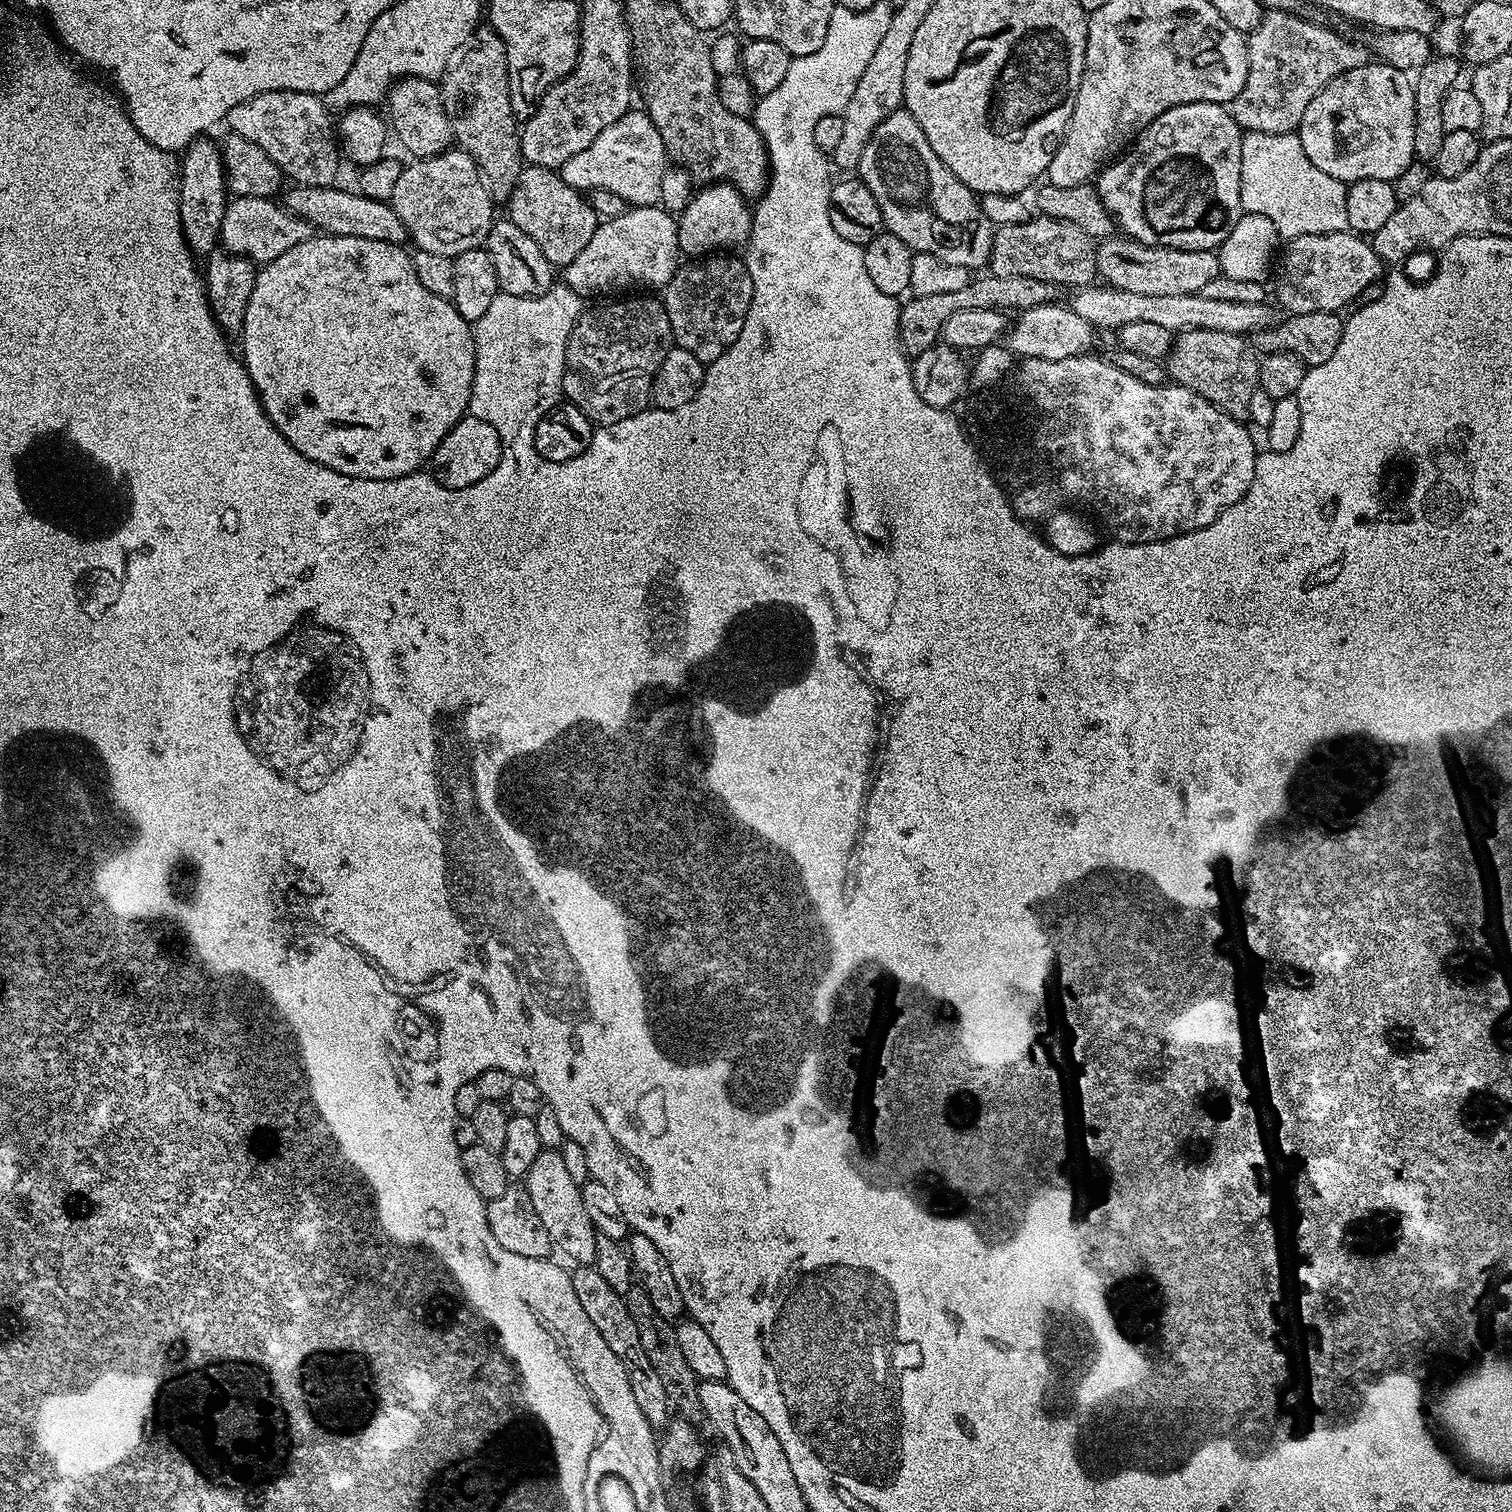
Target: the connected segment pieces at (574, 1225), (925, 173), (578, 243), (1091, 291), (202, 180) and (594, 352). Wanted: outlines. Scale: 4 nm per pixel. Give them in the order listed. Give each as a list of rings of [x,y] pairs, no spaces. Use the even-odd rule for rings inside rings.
[[[542,1150],[522,1178],[522,1184],[527,1207],[535,1216],[547,1243],[551,1247],[553,1244],[562,1255],[569,1256],[572,1260],[580,1260],[576,1262],[591,1261],[596,1254],[597,1234],[593,1231],[590,1218],[586,1216],[586,1210],[583,1209],[581,1185],[571,1180],[559,1151]]]
[[[906,110],[890,114],[874,130],[870,142],[866,142],[866,150],[862,150],[859,179],[874,194],[874,202],[882,210],[884,227],[892,232],[913,253],[925,252],[934,254],[934,258],[942,258],[950,266],[962,266],[969,270],[983,269],[990,258],[992,249],[992,233],[994,225],[982,214],[977,193],[970,191],[958,177],[952,173],[934,154],[930,142],[926,142],[926,134],[922,134],[922,126],[914,122],[914,118]]]
[[[525,166],[518,174],[518,186],[510,194],[506,205],[506,216],[542,249],[542,254],[553,266],[563,266],[574,262],[578,254],[594,238],[598,227],[596,211],[588,204],[583,191],[566,183],[559,171],[550,168]]]
[[[1089,286],[1071,293],[1070,306],[1074,314],[1086,318],[1093,329],[1112,328],[1118,330],[1122,326],[1130,326],[1130,322],[1151,322],[1163,326],[1173,334],[1190,330],[1222,330],[1226,334],[1255,334],[1271,328],[1277,323],[1278,316],[1272,313],[1273,305],[1265,302],[1217,302],[1214,298],[1202,298],[1199,294],[1130,294],[1130,290],[1118,290],[1107,286]]]
[[[203,135],[190,142],[182,153],[184,161],[181,159],[178,164],[180,221],[189,250],[200,258],[207,257],[208,253],[218,247],[222,218],[226,214],[230,199],[220,144],[208,139],[212,138]]]
[[[636,294],[631,298],[597,303],[600,304],[597,308],[585,307],[576,319],[576,325],[572,327],[565,350],[563,399],[578,406],[578,410],[582,410],[582,414],[586,414],[593,425],[622,422],[622,418],[630,418],[649,407],[654,374],[658,374],[662,358],[666,358],[666,354],[674,347],[670,318],[664,309],[663,299],[656,297],[655,300],[652,296],[655,295]]]

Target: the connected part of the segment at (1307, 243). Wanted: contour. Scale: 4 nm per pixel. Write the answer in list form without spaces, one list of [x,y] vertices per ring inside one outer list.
[[[1351,230],[1346,232],[1327,232],[1326,234],[1302,234],[1301,236],[1293,236],[1291,239],[1287,241],[1288,244],[1284,248],[1284,253],[1279,253],[1278,259],[1274,264],[1274,276],[1276,272],[1276,300],[1275,303],[1285,309],[1283,310],[1285,313],[1297,316],[1298,314],[1314,314],[1315,312],[1334,312],[1339,313],[1341,311],[1340,308],[1344,308],[1347,306],[1351,300],[1356,300],[1360,295],[1363,294],[1364,291],[1367,290],[1368,287],[1371,286],[1372,283],[1375,282],[1376,279],[1380,276],[1380,268],[1382,269],[1382,261],[1378,253],[1372,249],[1371,243],[1363,235],[1357,234]]]

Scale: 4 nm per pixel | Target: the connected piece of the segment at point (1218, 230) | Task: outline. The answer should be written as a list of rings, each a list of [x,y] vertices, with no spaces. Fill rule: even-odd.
[[[1194,102],[1193,104],[1183,104],[1174,106],[1166,110],[1158,118],[1150,122],[1150,126],[1145,128],[1134,143],[1119,158],[1113,159],[1095,177],[1094,187],[1100,195],[1100,200],[1106,206],[1106,210],[1112,215],[1115,227],[1130,240],[1137,240],[1146,246],[1162,246],[1163,248],[1177,248],[1178,250],[1206,250],[1207,252],[1219,249],[1220,244],[1227,235],[1234,229],[1241,213],[1244,212],[1242,206],[1242,194],[1240,193],[1240,175],[1242,174],[1242,142],[1244,141],[1242,130],[1234,122],[1231,111],[1225,105],[1211,104],[1210,102]]]

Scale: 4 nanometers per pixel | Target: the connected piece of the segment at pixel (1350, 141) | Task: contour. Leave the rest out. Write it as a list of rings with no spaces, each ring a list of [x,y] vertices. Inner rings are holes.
[[[1369,62],[1334,78],[1302,114],[1298,135],[1306,158],[1330,178],[1395,182],[1414,163],[1413,85],[1413,77],[1405,69],[1383,62]]]

